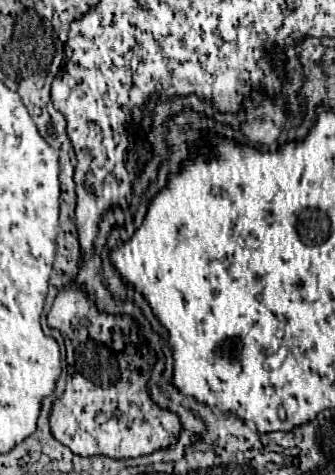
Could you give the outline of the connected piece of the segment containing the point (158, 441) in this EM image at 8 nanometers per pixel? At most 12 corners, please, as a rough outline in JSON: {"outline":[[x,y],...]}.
{"outline":[[60,291],[68,385],[52,435],[80,457],[148,455],[180,417],[124,319]]}

